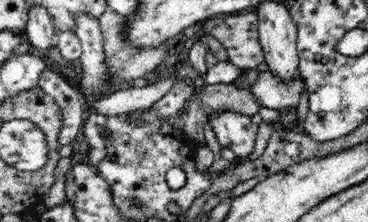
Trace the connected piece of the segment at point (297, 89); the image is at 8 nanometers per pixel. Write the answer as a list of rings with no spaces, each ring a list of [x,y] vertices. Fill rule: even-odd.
[[[270,70],[259,73],[250,85],[249,91],[261,107],[275,109],[297,109],[302,91],[306,87],[300,77],[293,78],[293,82],[282,82]]]

